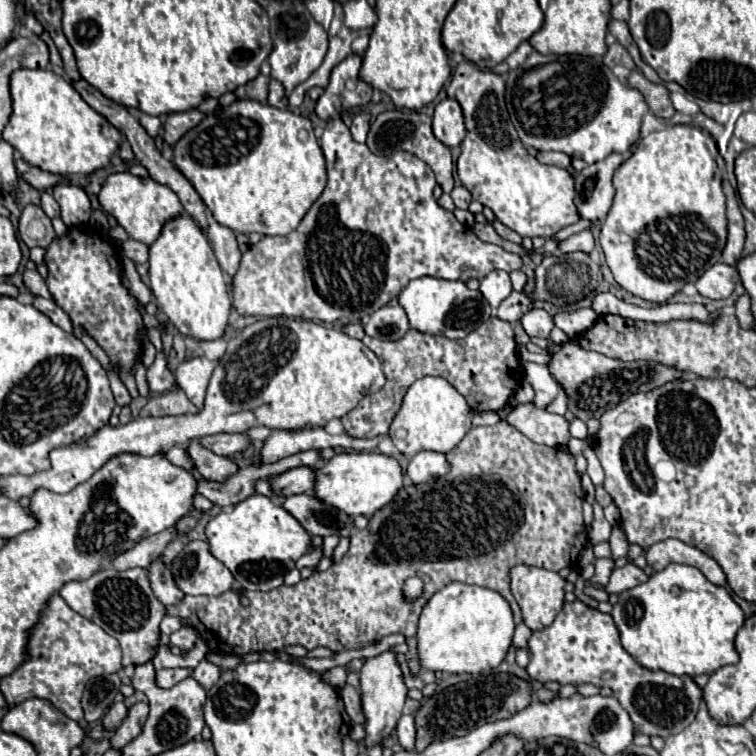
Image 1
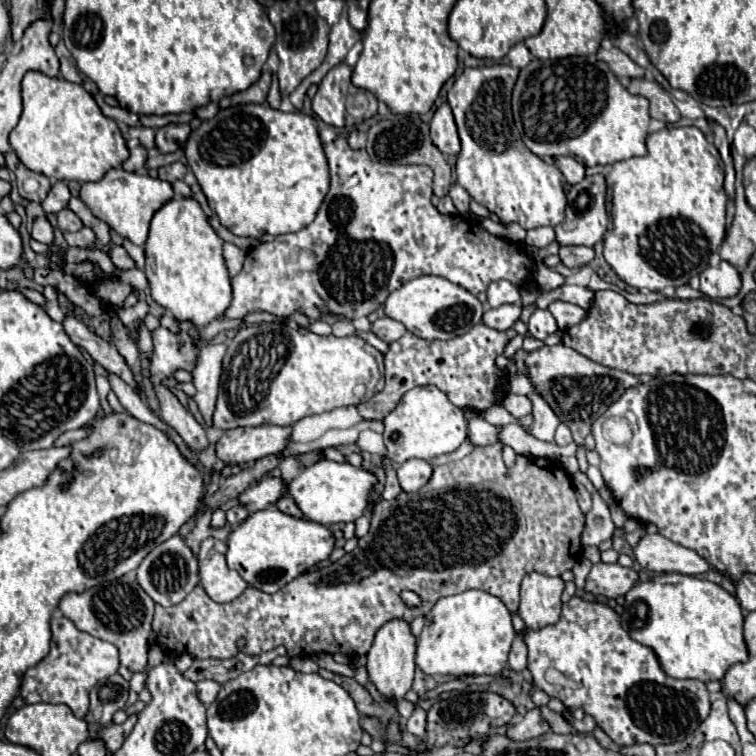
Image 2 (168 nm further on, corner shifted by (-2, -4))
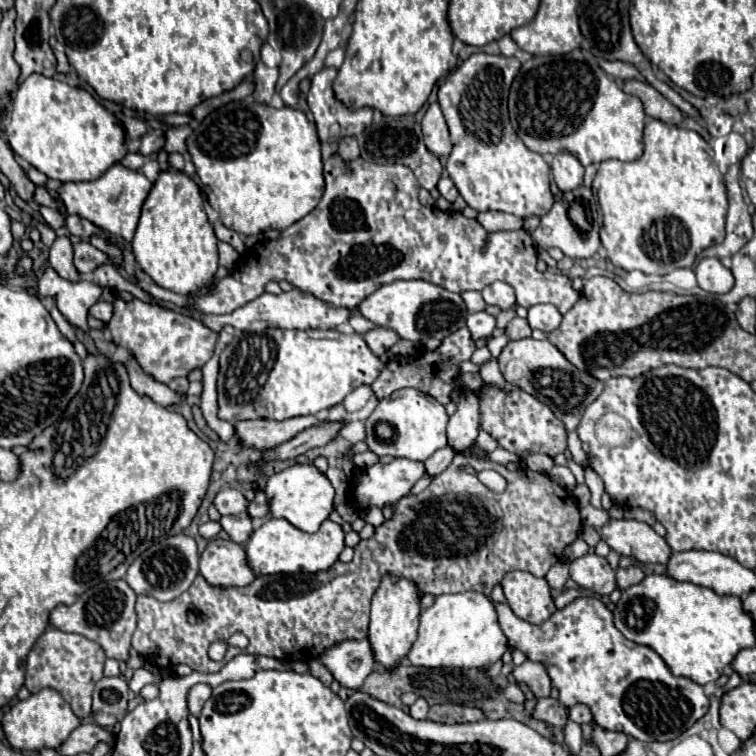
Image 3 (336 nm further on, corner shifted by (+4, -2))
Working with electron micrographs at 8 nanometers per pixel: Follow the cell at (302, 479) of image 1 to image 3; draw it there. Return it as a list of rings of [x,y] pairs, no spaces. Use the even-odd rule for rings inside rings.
[[[226,488],[220,490],[214,498],[214,506],[222,516],[230,516],[230,514],[240,514],[246,512],[248,508],[248,500],[242,496],[240,490],[236,488]]]

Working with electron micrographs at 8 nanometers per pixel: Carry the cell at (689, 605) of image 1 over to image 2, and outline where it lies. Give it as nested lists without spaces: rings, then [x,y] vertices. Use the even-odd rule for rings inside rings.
[[[658,574],[648,582],[634,586],[626,596],[622,612],[622,628],[640,644],[654,650],[662,670],[672,678],[696,678],[702,682],[722,680],[726,670],[736,662],[746,662],[748,652],[742,636],[742,608],[722,586],[686,574]]]

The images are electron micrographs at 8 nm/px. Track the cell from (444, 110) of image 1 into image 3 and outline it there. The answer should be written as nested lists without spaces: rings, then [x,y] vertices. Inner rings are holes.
[[[436,102],[428,106],[428,110],[422,118],[422,132],[424,132],[424,144],[432,154],[436,154],[436,156],[450,154],[452,142],[450,142],[448,126],[446,126],[442,110]]]

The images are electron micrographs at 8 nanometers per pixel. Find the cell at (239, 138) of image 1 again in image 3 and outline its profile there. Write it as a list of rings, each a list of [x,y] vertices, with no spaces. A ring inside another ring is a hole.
[[[252,98],[230,102],[210,112],[186,144],[210,206],[220,214],[222,224],[238,234],[284,230],[312,212],[322,198],[318,132],[296,108],[272,108]]]

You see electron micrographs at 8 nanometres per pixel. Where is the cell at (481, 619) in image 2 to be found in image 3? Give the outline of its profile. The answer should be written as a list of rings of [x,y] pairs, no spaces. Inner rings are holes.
[[[478,592],[442,594],[434,604],[422,610],[418,640],[408,652],[412,666],[424,668],[490,668],[508,648],[508,640],[498,624],[496,608],[490,598]]]

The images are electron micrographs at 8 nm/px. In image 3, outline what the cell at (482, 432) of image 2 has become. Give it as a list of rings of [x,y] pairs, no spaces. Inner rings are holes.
[[[450,446],[440,448],[436,454],[432,454],[432,456],[424,462],[424,464],[426,464],[426,474],[428,474],[430,478],[438,476],[442,470],[446,470],[446,468],[450,466],[454,454],[456,454],[456,452],[454,452]]]

